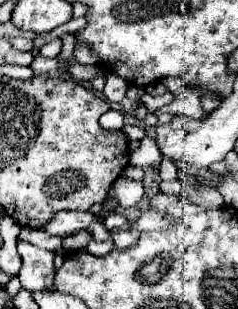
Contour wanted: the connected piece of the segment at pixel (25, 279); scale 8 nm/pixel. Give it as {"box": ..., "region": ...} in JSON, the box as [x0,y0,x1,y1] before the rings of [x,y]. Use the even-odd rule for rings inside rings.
{"box":[17,238,55,290],"region":[[[17,238],[17,252],[23,260],[19,270],[19,280],[23,288],[35,290],[55,290],[55,266],[53,266],[53,252],[37,248],[21,238]]]}

